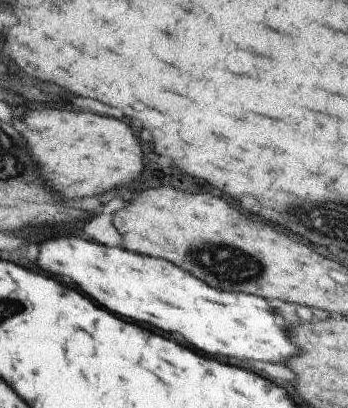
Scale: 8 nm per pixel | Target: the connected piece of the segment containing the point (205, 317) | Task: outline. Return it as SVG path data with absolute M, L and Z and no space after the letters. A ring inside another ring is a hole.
M59 237L49 239L39 247L37 265L51 273L61 275L63 279L69 279L69 283L77 283L77 287L91 297L97 305L103 305L111 313L119 313L121 317L127 317L135 323L143 323L149 327L155 327L163 333L177 333L181 339L185 339L185 345L207 355L207 357L225 357L225 359L237 359L237 361L263 361L263 363L285 363L289 357L299 355L299 347L289 339L287 323L273 311L273 307L253 295L245 293L227 293L209 287L207 283L195 279L193 275L181 271L169 261L145 257L139 253L123 251L123 249L111 249L99 243L91 243L79 237Z

